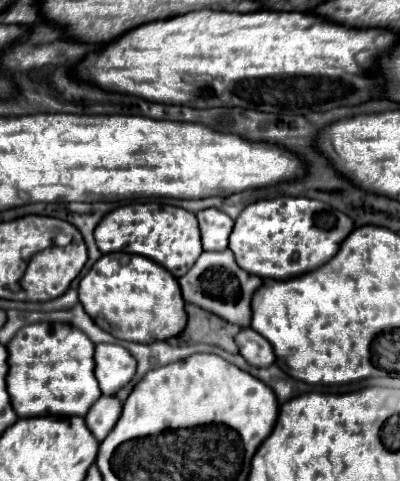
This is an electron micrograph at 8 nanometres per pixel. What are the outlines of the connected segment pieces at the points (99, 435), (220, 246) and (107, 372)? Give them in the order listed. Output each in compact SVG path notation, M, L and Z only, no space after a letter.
M100 396L96 404L90 408L86 424L98 442L102 442L108 436L108 432L114 428L116 420L120 418L120 412L122 412L122 402L116 396Z
M206 208L196 212L200 234L202 234L202 248L204 250L224 250L228 248L228 236L232 232L234 220L216 208Z
M96 344L96 380L100 382L102 394L116 394L136 374L134 356L118 344Z

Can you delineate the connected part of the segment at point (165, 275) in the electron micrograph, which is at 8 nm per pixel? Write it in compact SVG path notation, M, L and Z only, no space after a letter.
M104 254L80 280L78 296L92 320L120 340L168 340L186 326L186 310L178 280L160 264L136 254Z

